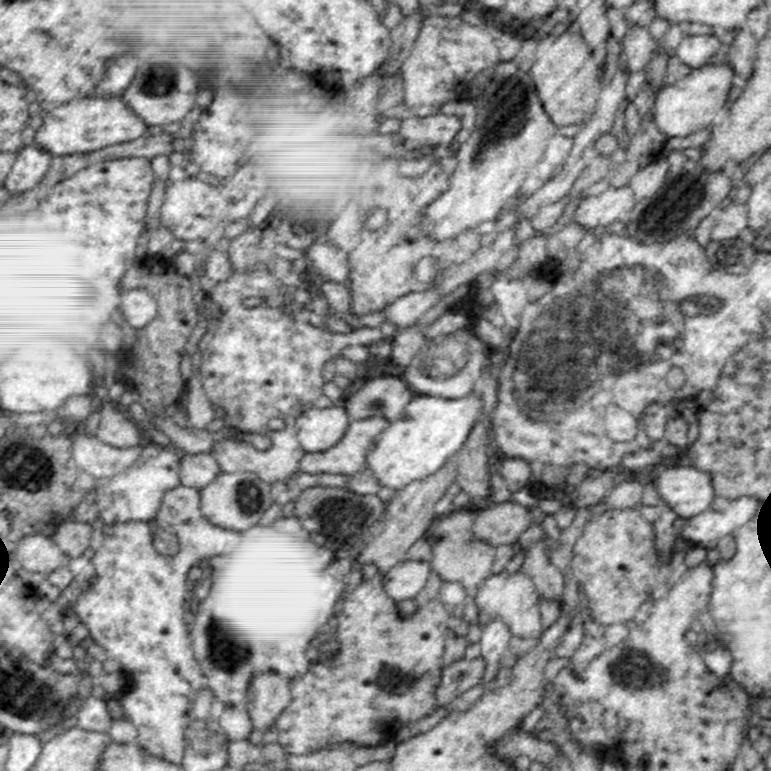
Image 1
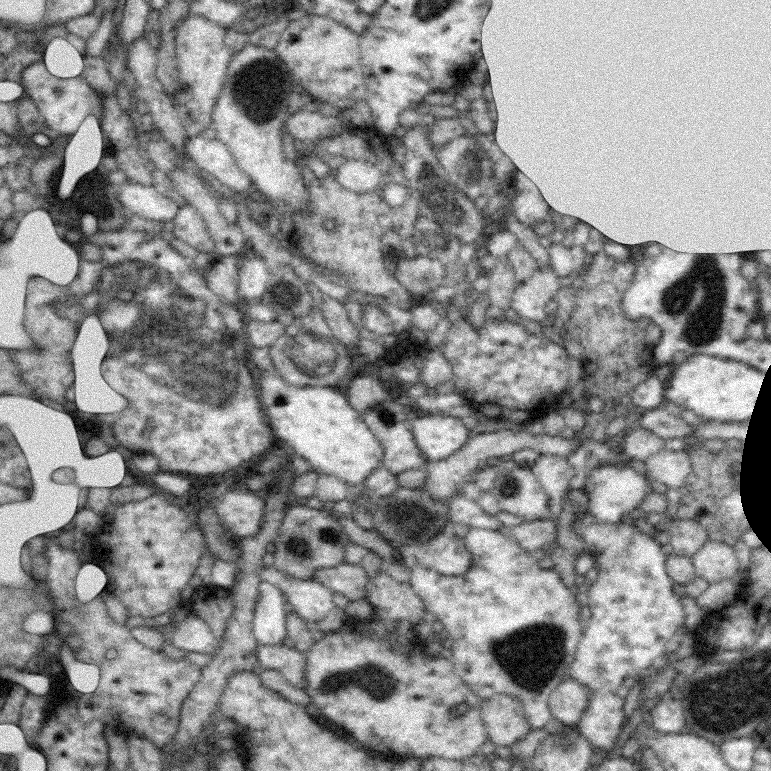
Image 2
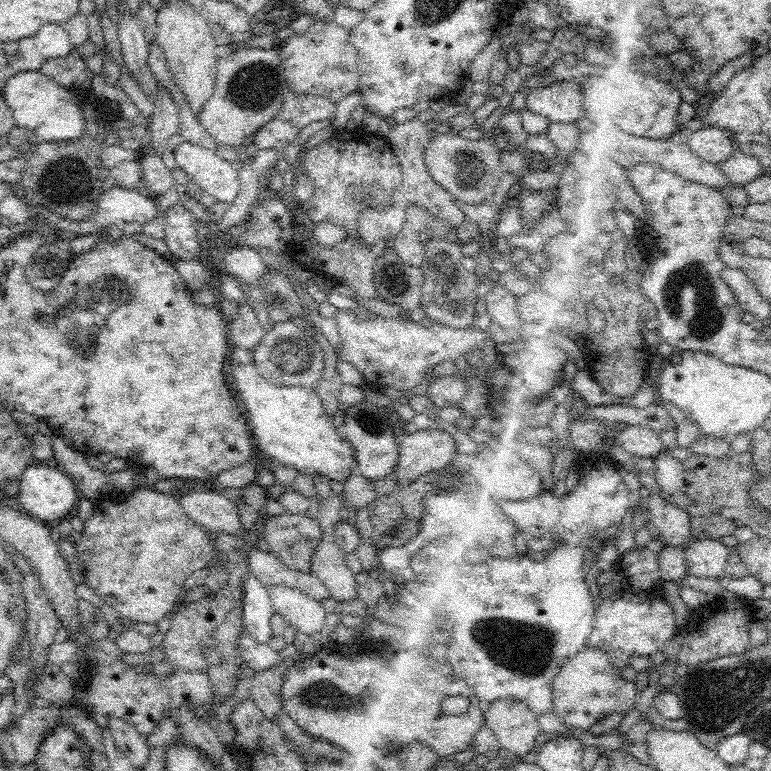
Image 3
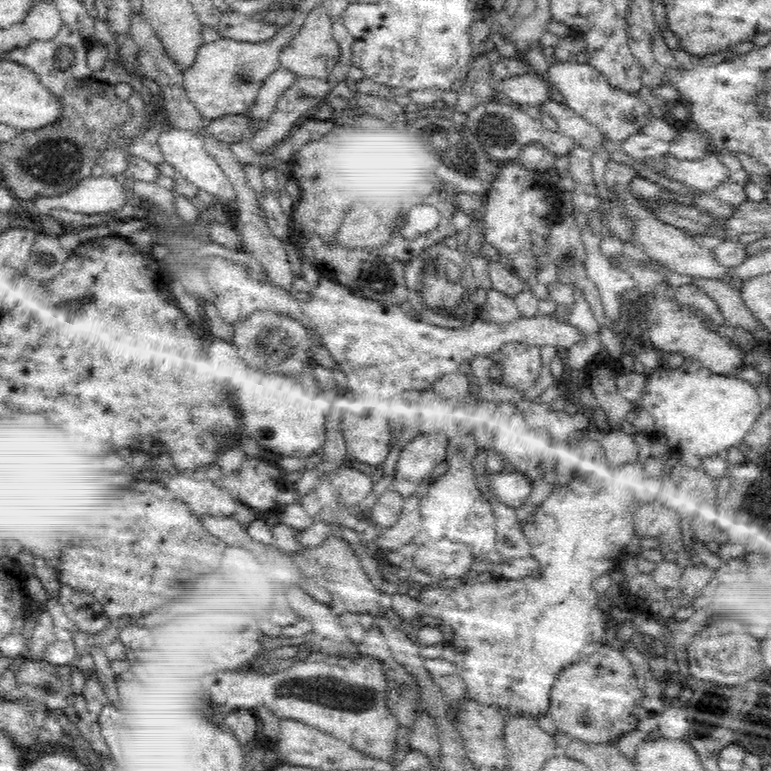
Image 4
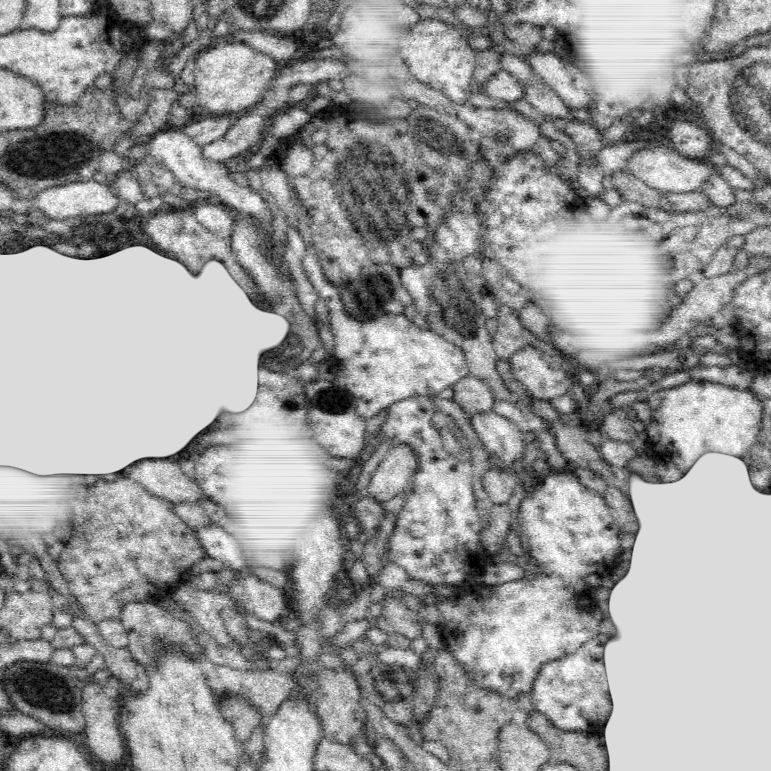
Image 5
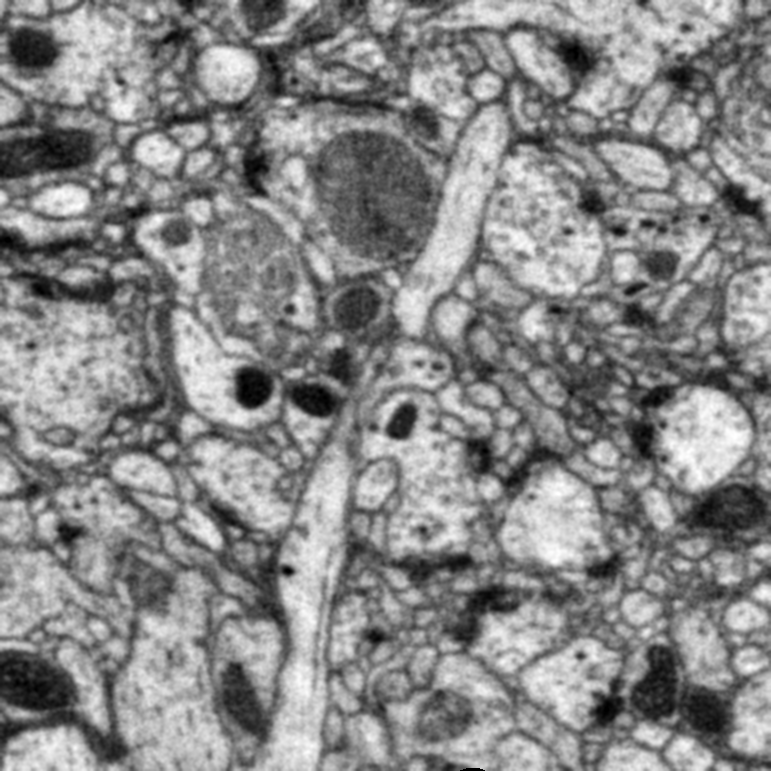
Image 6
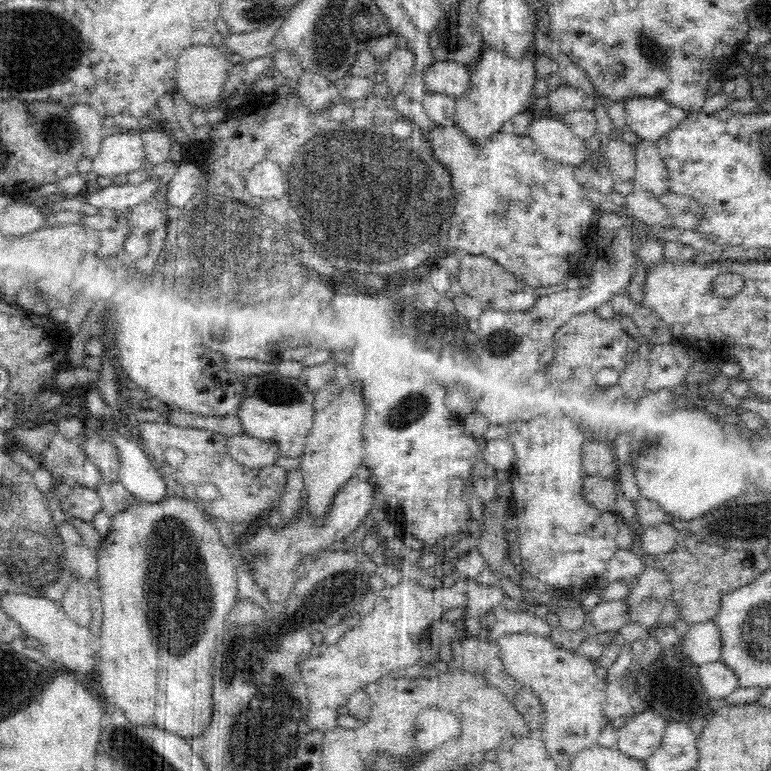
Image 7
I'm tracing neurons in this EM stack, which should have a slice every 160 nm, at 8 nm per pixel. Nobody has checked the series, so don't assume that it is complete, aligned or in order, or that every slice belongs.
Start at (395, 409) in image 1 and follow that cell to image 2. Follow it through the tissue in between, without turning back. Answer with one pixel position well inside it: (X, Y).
(362, 392)

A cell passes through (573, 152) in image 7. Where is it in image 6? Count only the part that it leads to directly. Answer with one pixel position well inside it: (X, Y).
(643, 167)

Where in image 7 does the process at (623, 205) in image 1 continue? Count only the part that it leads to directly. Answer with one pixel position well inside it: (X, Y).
(20, 218)

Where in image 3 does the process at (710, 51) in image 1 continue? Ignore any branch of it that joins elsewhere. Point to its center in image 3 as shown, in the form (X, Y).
(52, 40)

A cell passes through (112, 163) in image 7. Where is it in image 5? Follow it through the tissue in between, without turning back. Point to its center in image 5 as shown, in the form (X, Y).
(174, 150)

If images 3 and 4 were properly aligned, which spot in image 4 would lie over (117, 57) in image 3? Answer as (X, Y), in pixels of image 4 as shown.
(112, 46)

